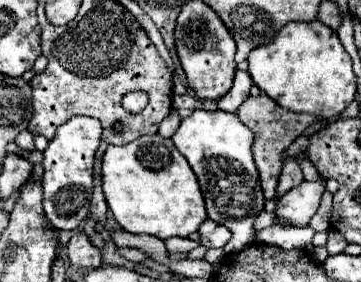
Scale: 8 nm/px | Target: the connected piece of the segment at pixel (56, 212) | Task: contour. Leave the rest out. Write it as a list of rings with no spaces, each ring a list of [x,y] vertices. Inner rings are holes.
[[[72,117],[62,127],[58,127],[56,137],[44,151],[42,167],[42,189],[44,189],[44,213],[54,229],[76,229],[86,217],[92,195],[92,165],[94,153],[98,149],[102,135],[102,125],[94,117]]]

